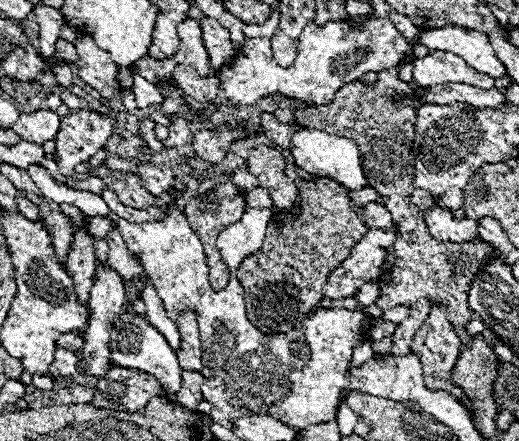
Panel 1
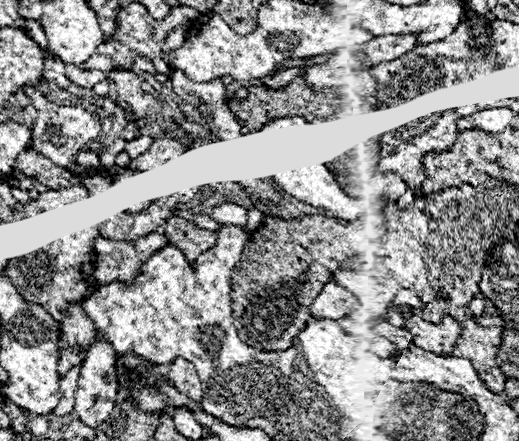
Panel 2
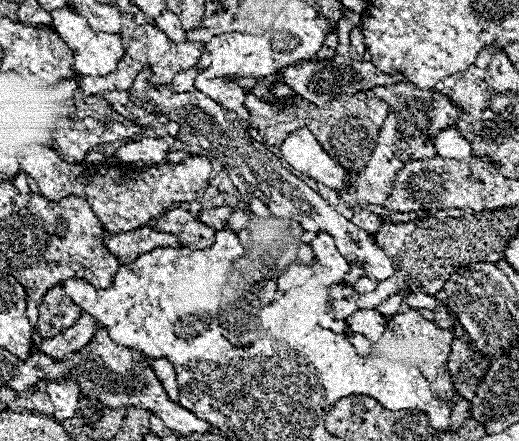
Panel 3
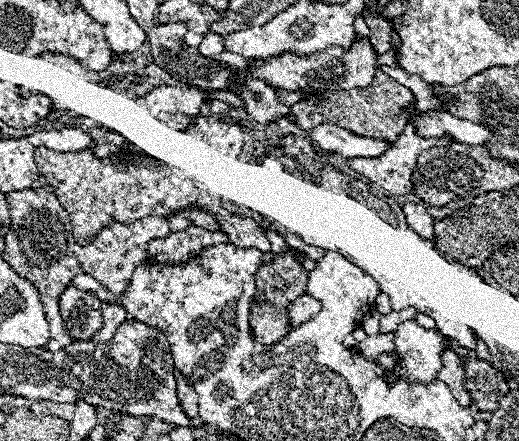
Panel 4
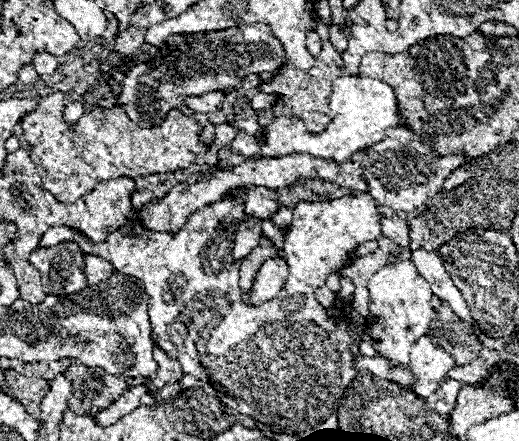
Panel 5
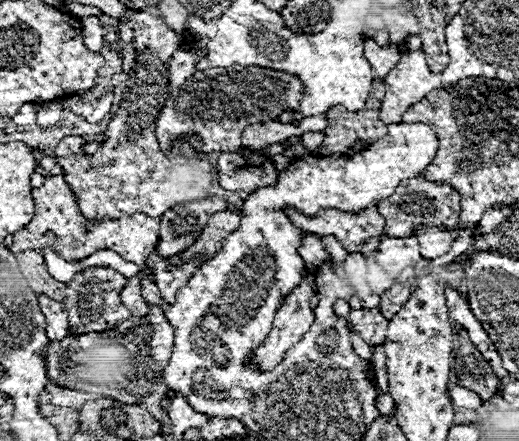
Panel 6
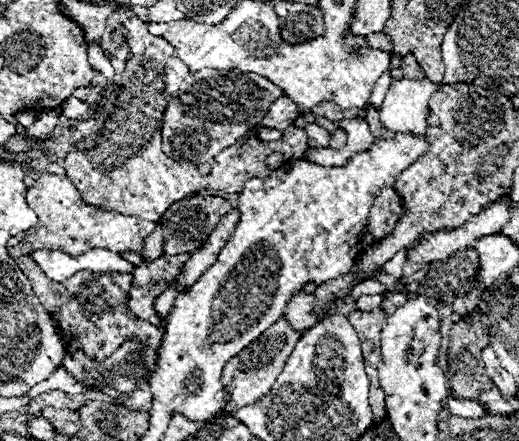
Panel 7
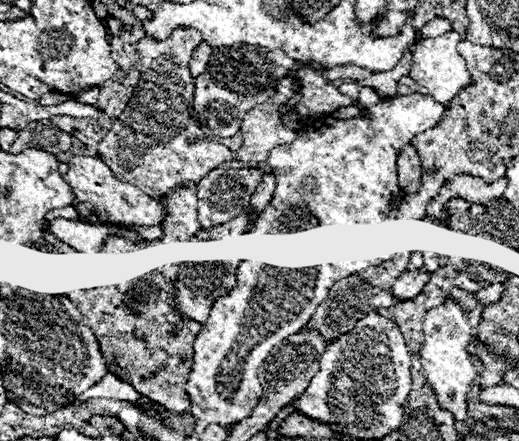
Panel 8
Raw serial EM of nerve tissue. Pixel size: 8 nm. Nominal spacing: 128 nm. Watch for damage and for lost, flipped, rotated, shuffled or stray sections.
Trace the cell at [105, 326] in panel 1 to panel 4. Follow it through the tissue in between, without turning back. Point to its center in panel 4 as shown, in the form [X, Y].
[85, 421]

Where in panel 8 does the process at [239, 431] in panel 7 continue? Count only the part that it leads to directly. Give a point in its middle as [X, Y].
[298, 425]

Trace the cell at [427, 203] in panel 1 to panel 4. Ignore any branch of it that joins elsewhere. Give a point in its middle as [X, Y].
[279, 283]

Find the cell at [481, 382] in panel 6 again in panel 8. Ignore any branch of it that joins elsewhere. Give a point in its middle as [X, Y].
[498, 346]

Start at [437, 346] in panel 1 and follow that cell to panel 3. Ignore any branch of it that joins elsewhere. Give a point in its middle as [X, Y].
[368, 323]

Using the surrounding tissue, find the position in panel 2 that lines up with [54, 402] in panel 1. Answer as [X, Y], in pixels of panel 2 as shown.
[59, 440]

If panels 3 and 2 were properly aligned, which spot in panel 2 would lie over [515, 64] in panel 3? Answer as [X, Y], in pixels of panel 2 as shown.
[501, 19]

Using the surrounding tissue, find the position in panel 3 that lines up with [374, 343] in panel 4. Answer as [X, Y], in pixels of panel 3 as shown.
[349, 327]

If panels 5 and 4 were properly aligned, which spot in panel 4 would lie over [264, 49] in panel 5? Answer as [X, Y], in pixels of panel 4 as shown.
[320, 71]

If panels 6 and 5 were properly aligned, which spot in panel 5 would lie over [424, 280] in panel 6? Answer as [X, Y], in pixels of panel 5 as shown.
[396, 247]

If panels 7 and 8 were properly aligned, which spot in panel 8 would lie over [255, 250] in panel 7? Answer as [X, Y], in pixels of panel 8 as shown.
[291, 211]

